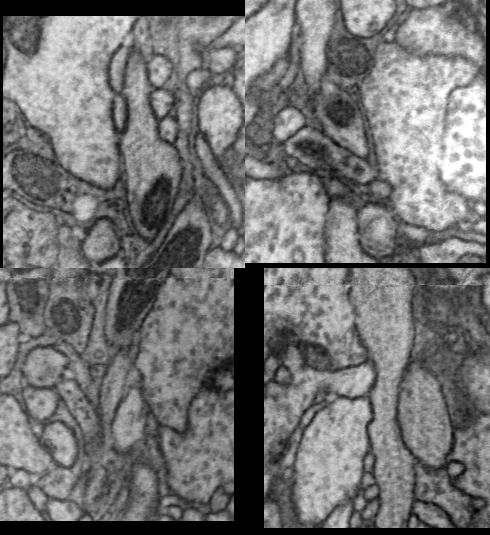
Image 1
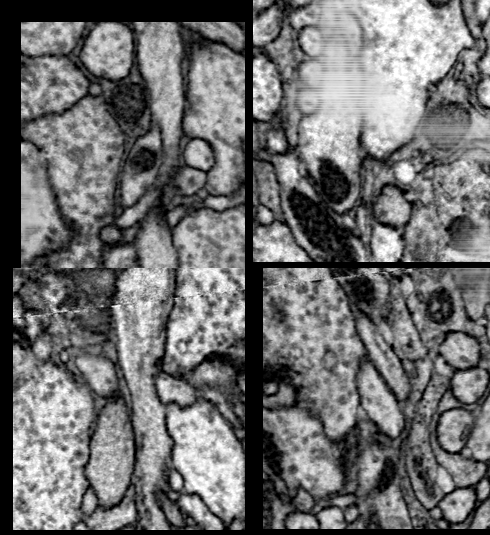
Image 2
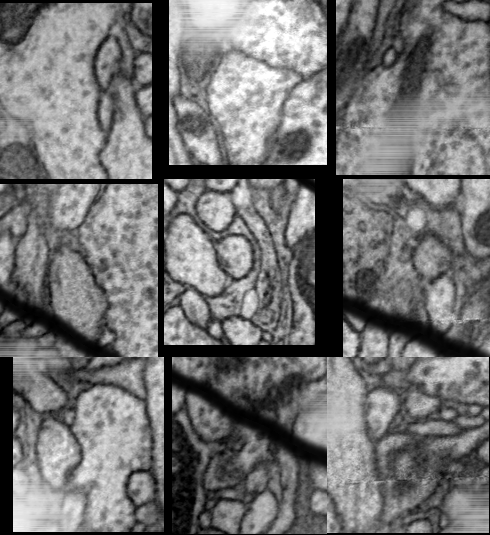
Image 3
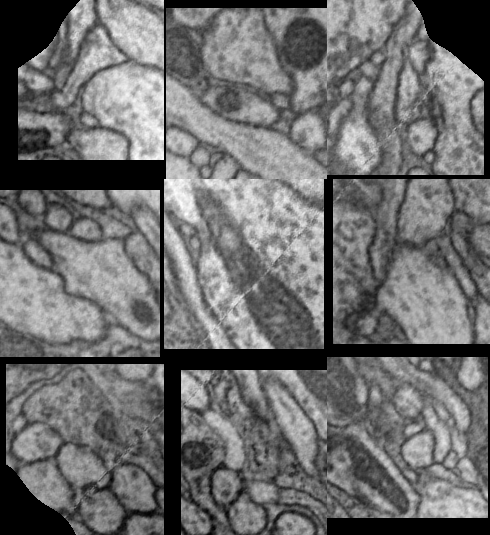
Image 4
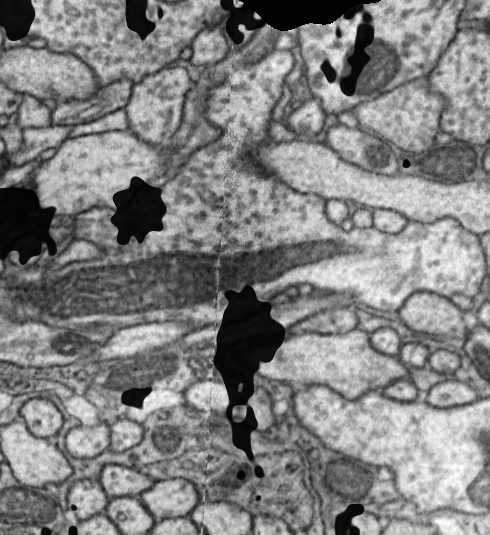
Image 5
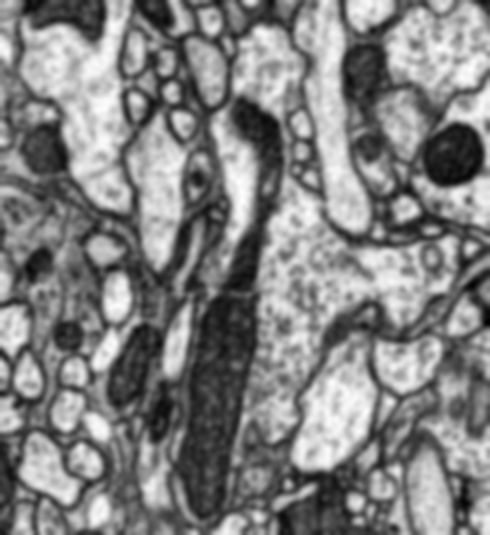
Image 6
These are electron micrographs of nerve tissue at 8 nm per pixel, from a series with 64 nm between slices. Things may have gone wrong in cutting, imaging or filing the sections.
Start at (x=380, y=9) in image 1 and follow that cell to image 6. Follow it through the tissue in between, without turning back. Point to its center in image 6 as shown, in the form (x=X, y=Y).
(x=367, y=7)

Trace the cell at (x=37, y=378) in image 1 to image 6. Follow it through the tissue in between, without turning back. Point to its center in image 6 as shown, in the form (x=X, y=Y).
(x=75, y=373)

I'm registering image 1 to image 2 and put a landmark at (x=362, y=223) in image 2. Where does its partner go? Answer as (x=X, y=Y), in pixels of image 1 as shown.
(x=134, y=258)

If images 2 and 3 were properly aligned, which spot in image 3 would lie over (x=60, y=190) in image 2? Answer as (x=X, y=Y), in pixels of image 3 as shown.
(x=275, y=135)

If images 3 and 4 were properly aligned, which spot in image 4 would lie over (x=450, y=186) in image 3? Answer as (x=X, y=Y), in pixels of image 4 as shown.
(x=82, y=309)

